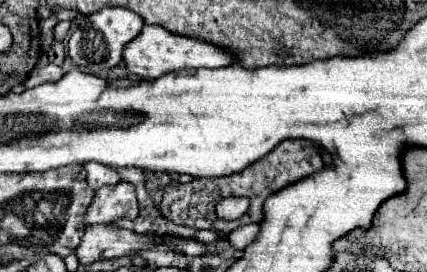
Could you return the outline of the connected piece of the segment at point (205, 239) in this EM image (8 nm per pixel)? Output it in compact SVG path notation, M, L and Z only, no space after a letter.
M200 230L191 238L205 244L215 243L221 239L228 240L228 236L222 237L219 233L213 232L213 230Z

